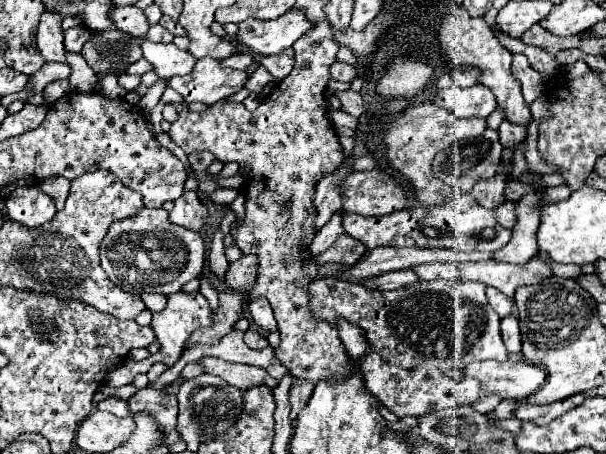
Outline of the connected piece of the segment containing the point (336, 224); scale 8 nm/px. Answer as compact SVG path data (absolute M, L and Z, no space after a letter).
M335 212L333 218L329 220L329 224L325 224L325 228L321 228L321 232L317 232L317 236L313 238L313 242L309 246L313 256L325 252L337 240L337 236L345 234L345 230L341 228L341 216L343 216L343 212Z

